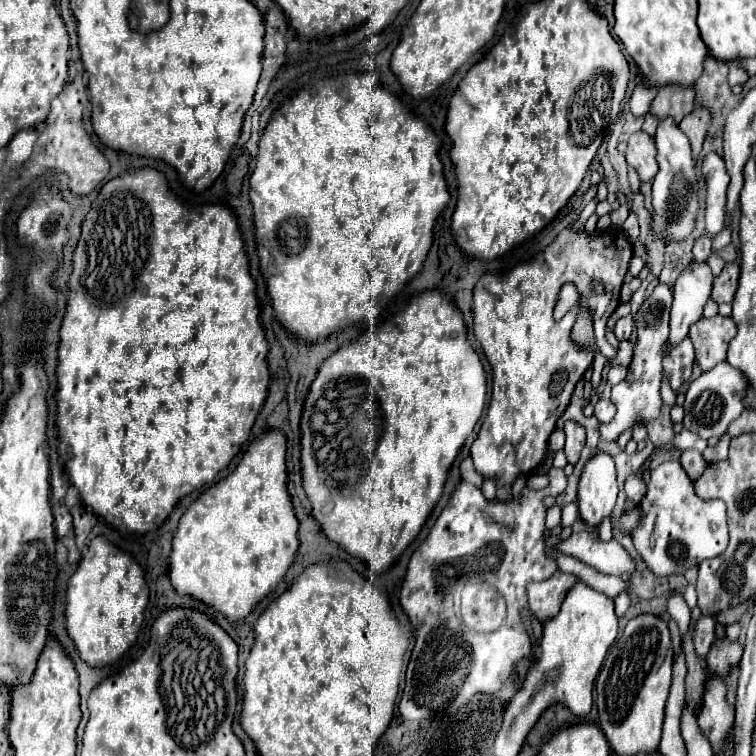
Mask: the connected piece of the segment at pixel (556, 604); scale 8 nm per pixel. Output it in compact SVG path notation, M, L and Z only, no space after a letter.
M556 571L550 579L546 581L538 581L538 583L530 583L528 585L528 607L532 611L532 615L544 623L548 621L552 615L556 615L556 611L560 611L560 605L568 593L568 589L574 583L574 575Z

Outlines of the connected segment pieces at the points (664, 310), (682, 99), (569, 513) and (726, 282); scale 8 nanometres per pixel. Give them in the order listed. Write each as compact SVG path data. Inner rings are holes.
M660 283L640 305L636 313L636 347L634 359L628 367L628 375L622 383L612 387L612 401L616 403L616 415L610 423L600 423L600 437L602 439L616 439L626 427L634 427L638 423L650 423L658 417L662 397L660 397L660 381L662 381L662 363L660 351L664 341L668 339L668 319L672 307L672 289ZM630 401L630 403L628 403Z
M662 87L652 105L650 113L658 117L658 121L672 117L674 123L680 123L694 109L694 89L690 87Z
M574 501L574 503L568 503L568 505L562 509L560 527L570 527L576 517L578 517L578 505L576 505L576 501Z
M726 263L722 273L714 279L712 297L718 303L730 303L734 299L734 293L738 289L738 277L740 277L740 263Z

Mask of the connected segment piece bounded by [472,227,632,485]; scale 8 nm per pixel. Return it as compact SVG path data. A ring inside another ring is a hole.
M570 227L562 229L552 245L544 249L544 253L536 255L530 263L514 267L506 275L486 273L480 277L474 289L474 333L482 345L482 351L492 367L492 401L488 407L488 415L480 427L476 441L472 443L472 459L476 471L484 479L494 479L496 485L512 485L518 477L530 475L544 459L548 439L556 429L556 421L564 413L570 403L572 391L576 383L582 379L584 371L592 365L594 353L580 351L570 341L570 329L576 321L576 313L568 311L560 321L552 317L554 305L558 301L560 289L564 283L574 283L588 307L594 309L594 335L596 345L602 355L612 359L616 349L606 339L606 319L620 305L620 287L624 275L628 271L628 263L632 259L632 245L622 231L598 231L596 235L586 235L584 229L574 233ZM598 281L604 285L600 295L592 293L592 283Z

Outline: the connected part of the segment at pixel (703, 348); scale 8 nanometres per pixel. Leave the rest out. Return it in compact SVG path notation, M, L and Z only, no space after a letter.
M714 315L712 319L700 317L692 327L688 337L696 349L696 363L702 371L712 369L726 359L728 343L736 337L736 325L730 317Z

